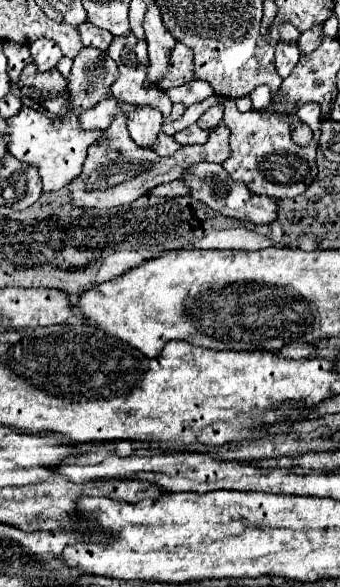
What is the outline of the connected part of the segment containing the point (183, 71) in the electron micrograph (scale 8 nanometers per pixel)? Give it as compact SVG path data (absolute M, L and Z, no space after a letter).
M177 43L169 55L169 65L167 65L167 73L159 79L159 89L171 89L175 85L183 85L187 81L193 79L193 51L183 45Z

